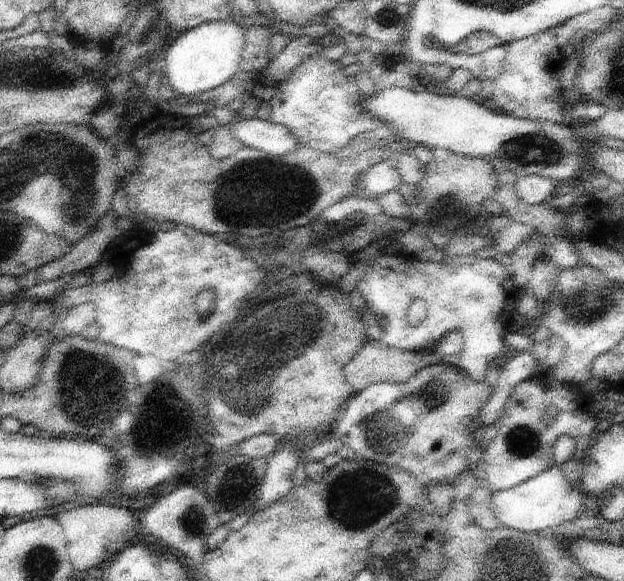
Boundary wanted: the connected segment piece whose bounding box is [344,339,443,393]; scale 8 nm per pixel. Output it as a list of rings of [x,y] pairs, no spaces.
[[[366,340],[364,348],[346,364],[344,374],[350,386],[354,387],[355,392],[360,392],[368,388],[371,384],[376,383],[400,383],[404,384],[414,376],[418,370],[426,366],[443,362],[441,357],[435,351],[433,352],[416,352],[412,350],[402,350],[396,347],[388,346],[381,340]]]

